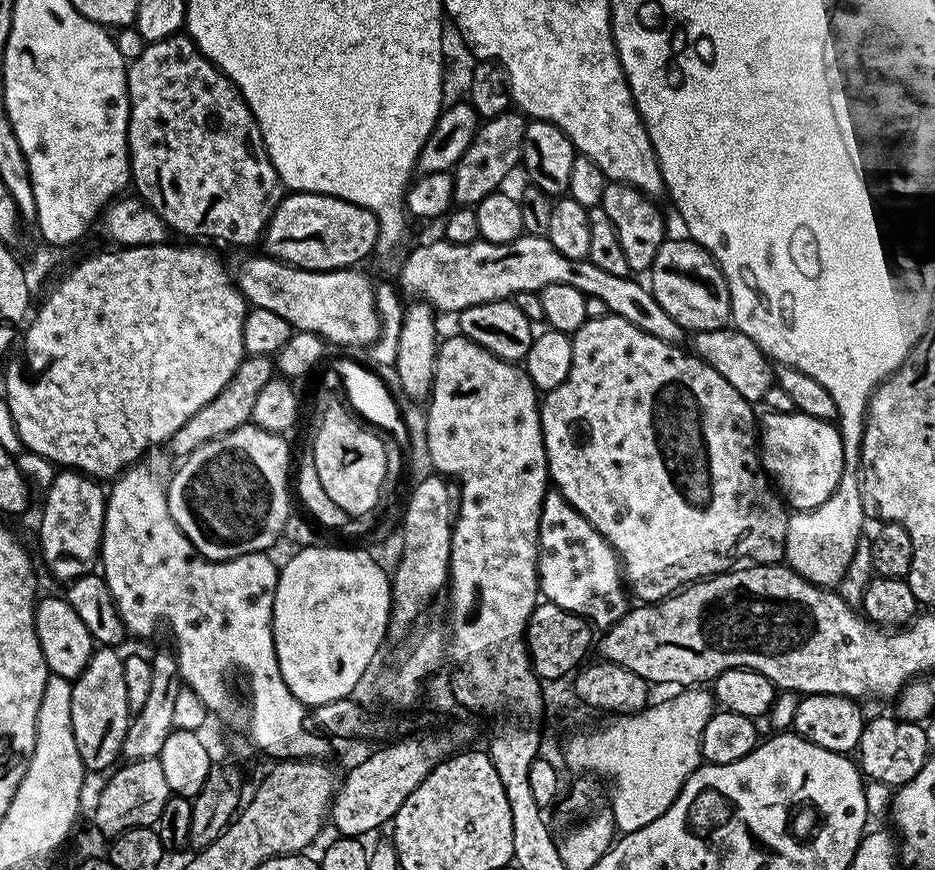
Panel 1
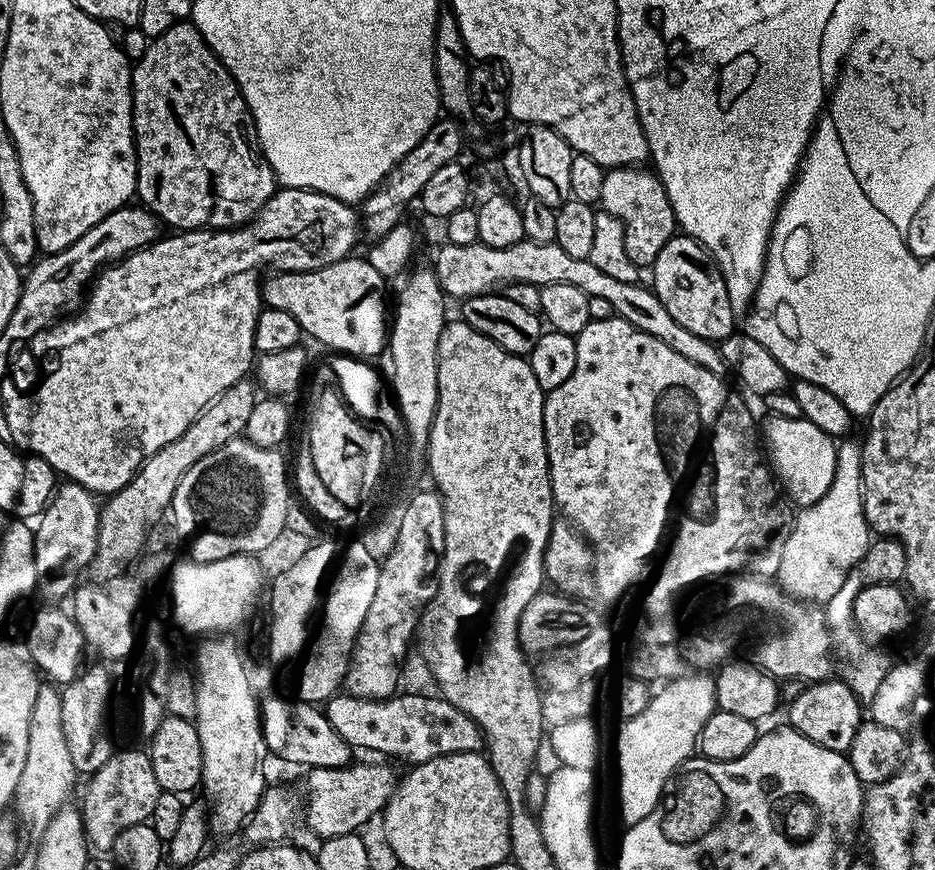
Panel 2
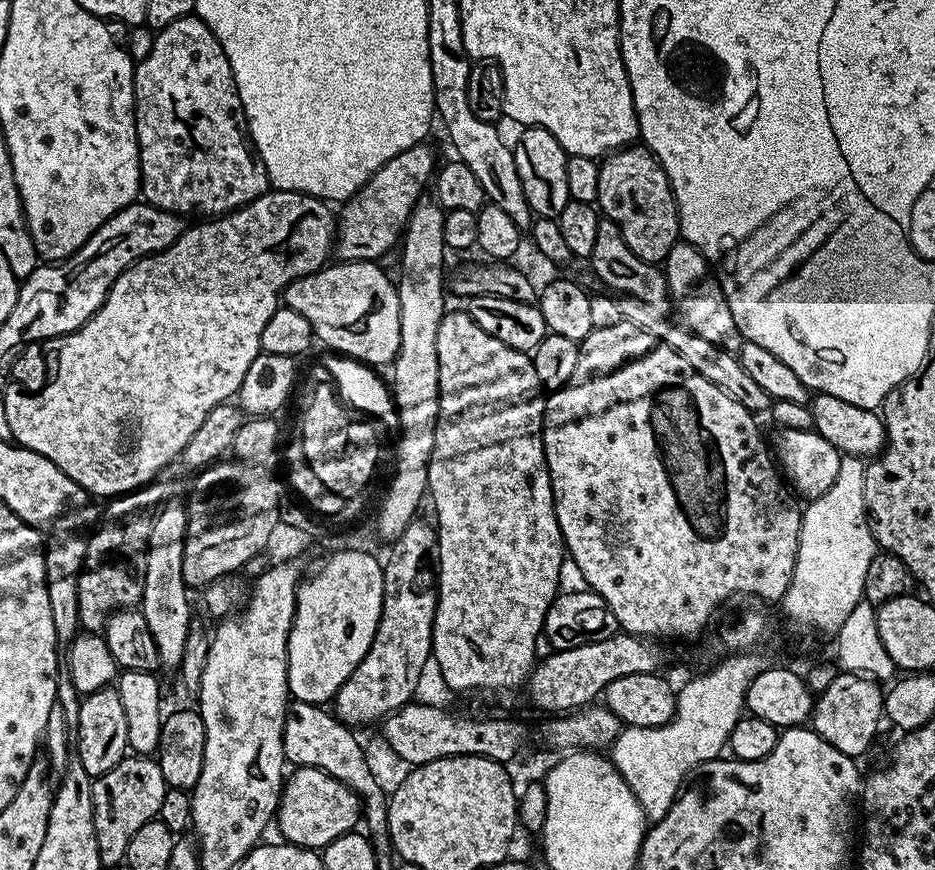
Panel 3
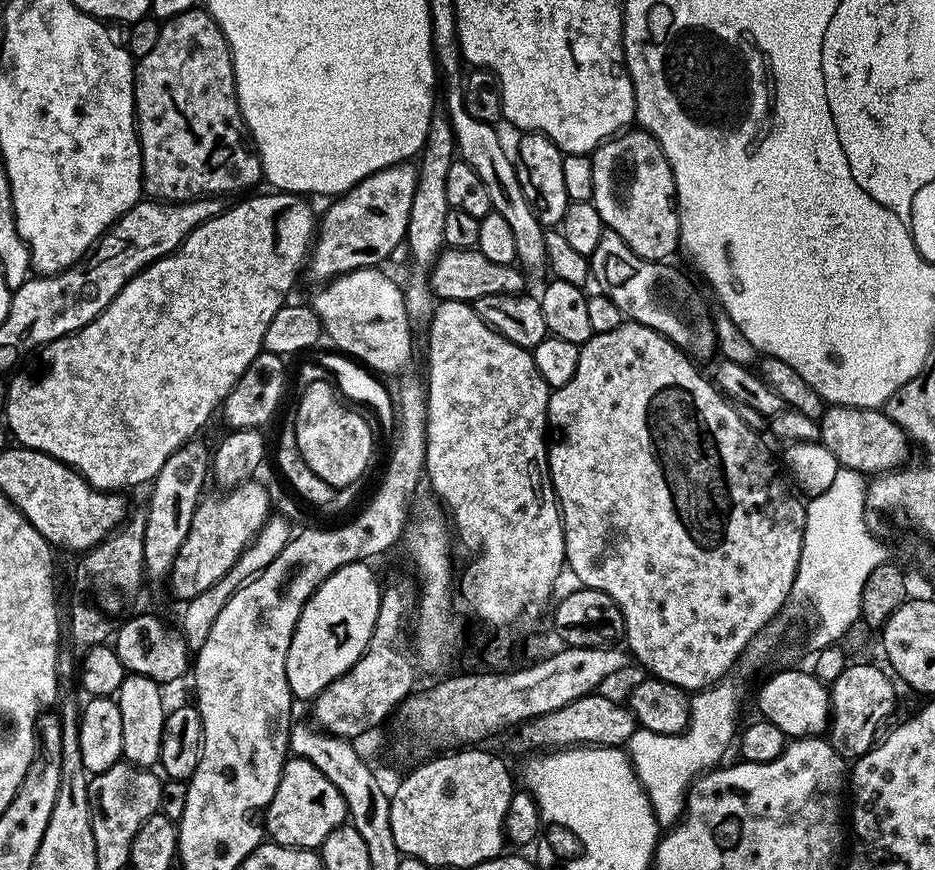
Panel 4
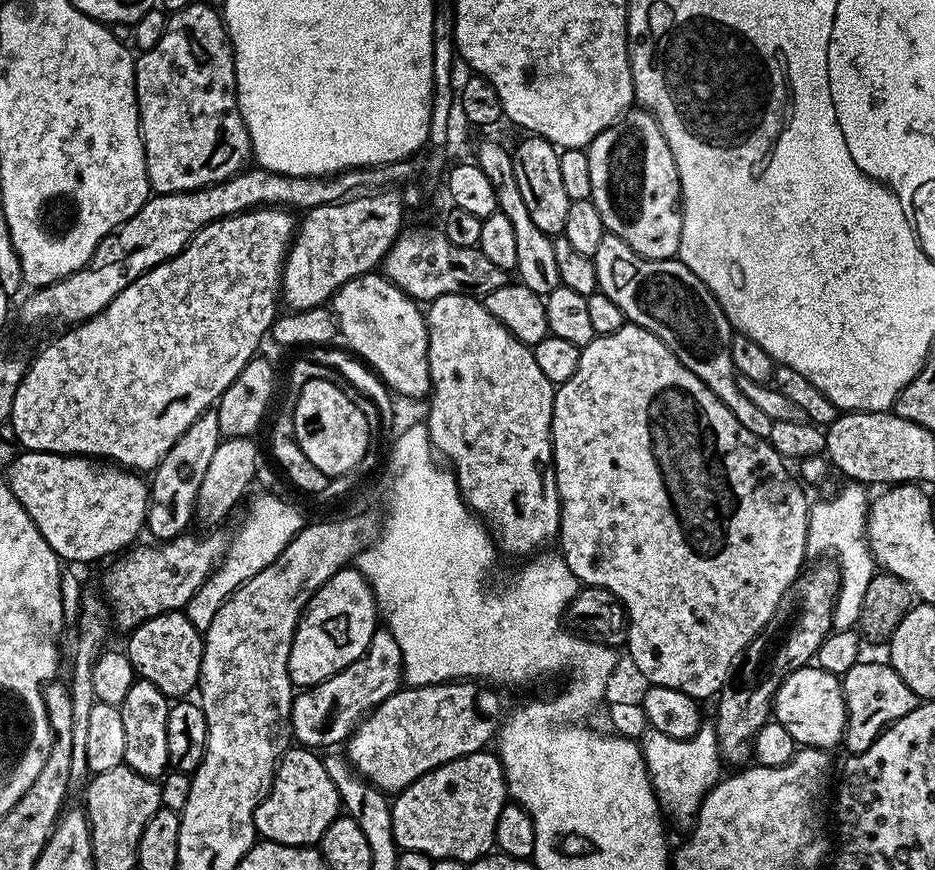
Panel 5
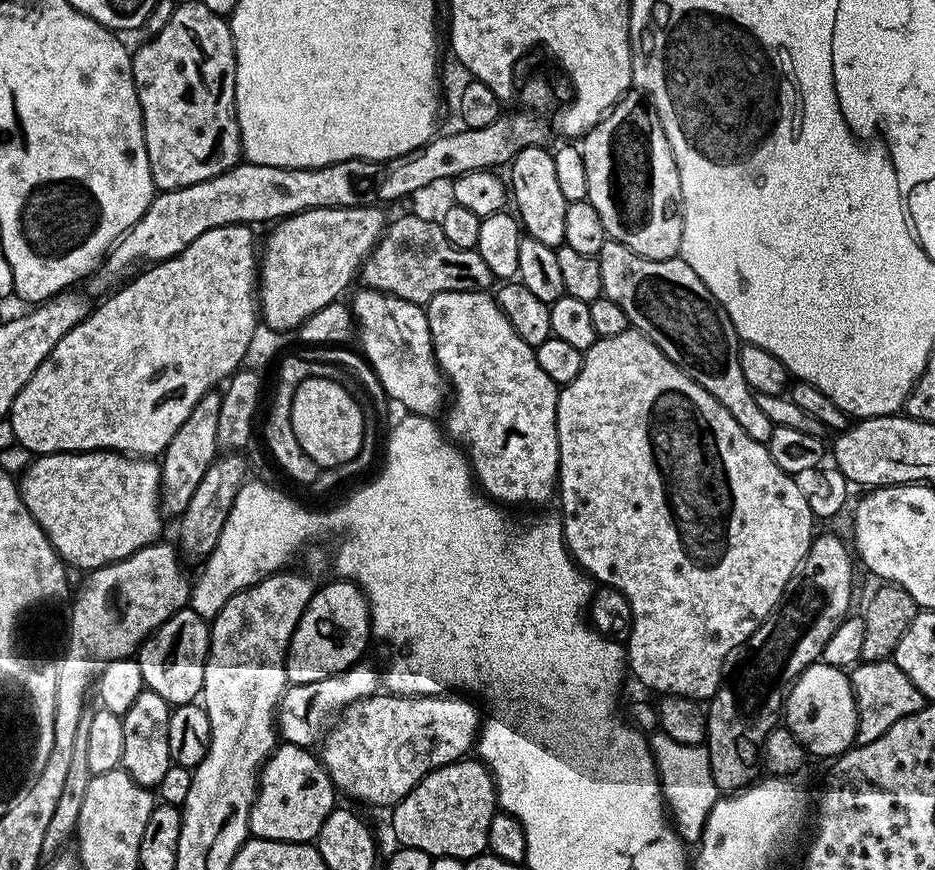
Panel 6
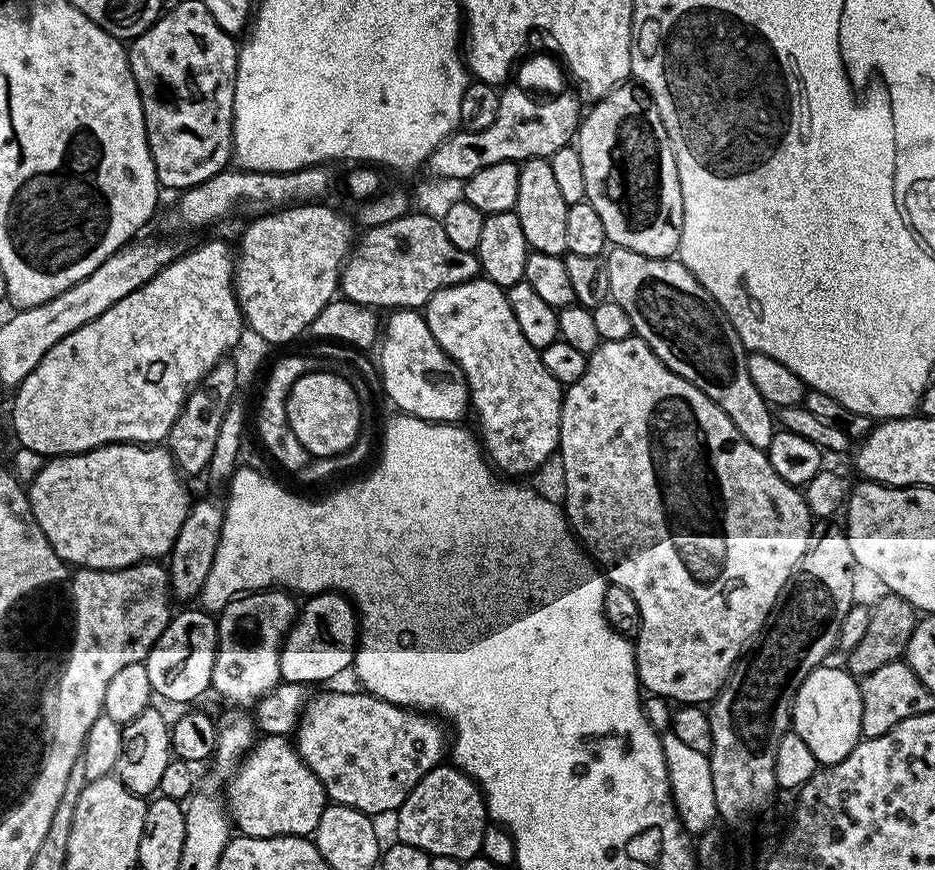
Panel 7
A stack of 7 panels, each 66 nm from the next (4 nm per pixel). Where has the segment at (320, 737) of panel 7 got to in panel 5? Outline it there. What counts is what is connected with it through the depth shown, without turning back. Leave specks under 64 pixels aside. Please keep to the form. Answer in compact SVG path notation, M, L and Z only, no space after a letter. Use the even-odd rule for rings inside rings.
M445 682L442 684L427 684L426 686L401 687L399 692L394 693L390 698L386 698L386 702L379 704L369 716L365 716L363 720L357 724L356 729L352 731L351 736L346 741L346 759L368 783L373 784L375 788L379 788L385 794L399 794L404 789L410 787L418 778L422 778L422 774L426 774L430 770L434 770L438 766L442 766L446 762L454 762L458 758L462 758L466 754L474 754L475 752L483 752L489 747L488 744L493 743L494 737L497 735L498 729L502 723L502 711L500 712L500 696L495 687L481 686L476 682Z

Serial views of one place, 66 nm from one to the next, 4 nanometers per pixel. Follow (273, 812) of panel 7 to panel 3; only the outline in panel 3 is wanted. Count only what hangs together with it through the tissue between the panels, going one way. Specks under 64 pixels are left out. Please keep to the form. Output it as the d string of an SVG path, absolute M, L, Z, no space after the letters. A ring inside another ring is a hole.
M311 766L297 767L297 772L287 777L280 794L280 807L276 809L274 817L275 827L280 827L280 832L285 841L290 844L297 844L300 848L311 848L322 850L334 838L353 831L361 823L362 809L360 798L355 792L351 792L345 784L338 782L333 776L327 776L322 770Z

